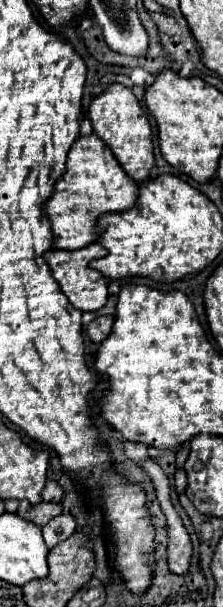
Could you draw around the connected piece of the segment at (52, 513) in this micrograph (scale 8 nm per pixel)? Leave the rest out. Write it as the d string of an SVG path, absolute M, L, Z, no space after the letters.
M20 501L20 507L18 507L18 515L36 523L36 525L46 525L50 519L54 519L56 515L62 513L62 505L60 503L38 503L38 505L30 505L28 501Z

